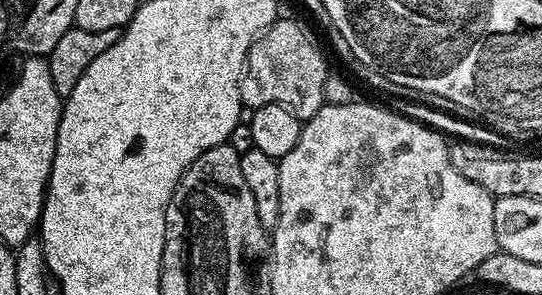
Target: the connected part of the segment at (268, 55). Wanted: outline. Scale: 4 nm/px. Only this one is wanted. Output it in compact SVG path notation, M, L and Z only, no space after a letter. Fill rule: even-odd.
M276 18L247 50L247 61L239 81L239 97L247 109L279 103L297 109L300 120L312 119L324 106L323 91L329 76L327 63L319 47L303 32L299 23Z

